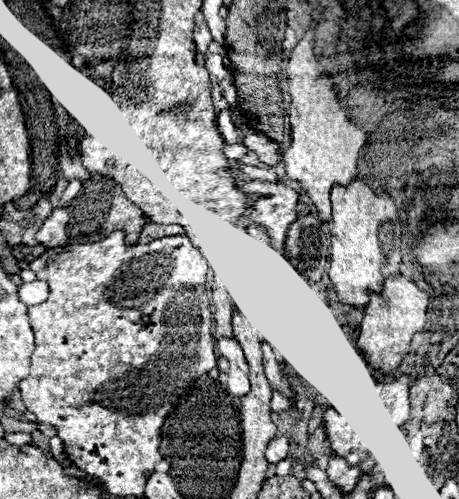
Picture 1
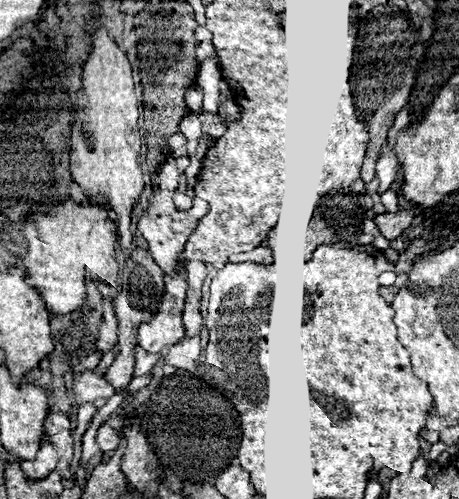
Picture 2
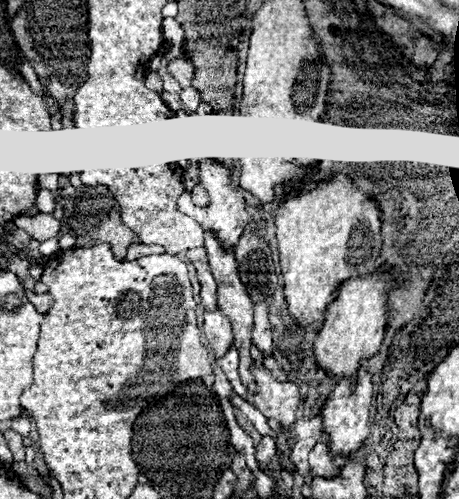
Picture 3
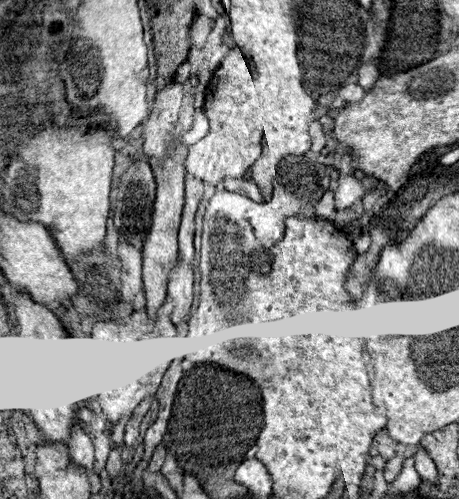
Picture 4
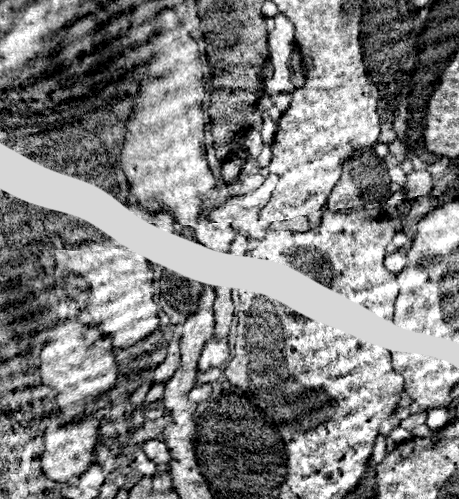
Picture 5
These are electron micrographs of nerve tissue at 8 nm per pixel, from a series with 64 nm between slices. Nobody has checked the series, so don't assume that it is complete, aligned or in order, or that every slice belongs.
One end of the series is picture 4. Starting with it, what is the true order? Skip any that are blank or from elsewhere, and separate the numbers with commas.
4, 3, 2, 5, 1

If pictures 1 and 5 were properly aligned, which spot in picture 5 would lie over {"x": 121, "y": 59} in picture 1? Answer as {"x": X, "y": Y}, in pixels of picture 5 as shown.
{"x": 371, "y": 74}

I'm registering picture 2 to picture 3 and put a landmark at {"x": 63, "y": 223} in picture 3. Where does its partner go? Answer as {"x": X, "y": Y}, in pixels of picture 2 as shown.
{"x": 367, "y": 219}

